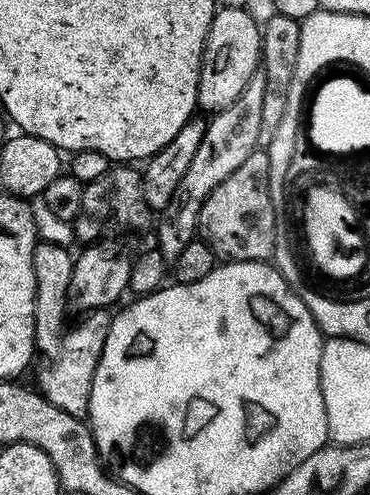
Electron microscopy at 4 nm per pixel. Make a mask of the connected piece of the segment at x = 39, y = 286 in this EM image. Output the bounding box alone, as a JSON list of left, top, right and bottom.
[34,241,112,418]

